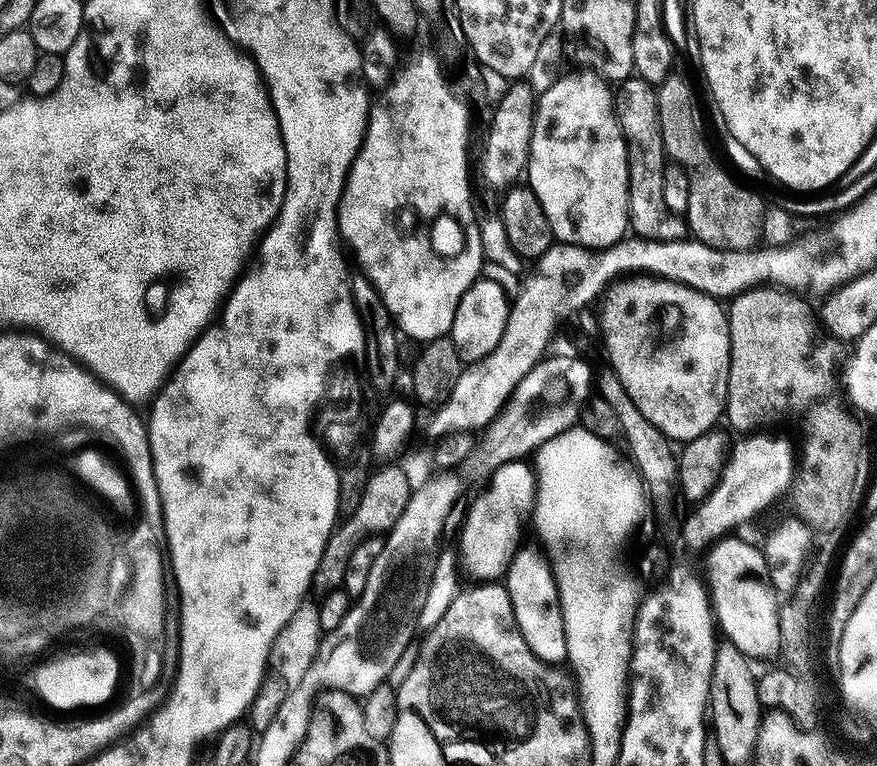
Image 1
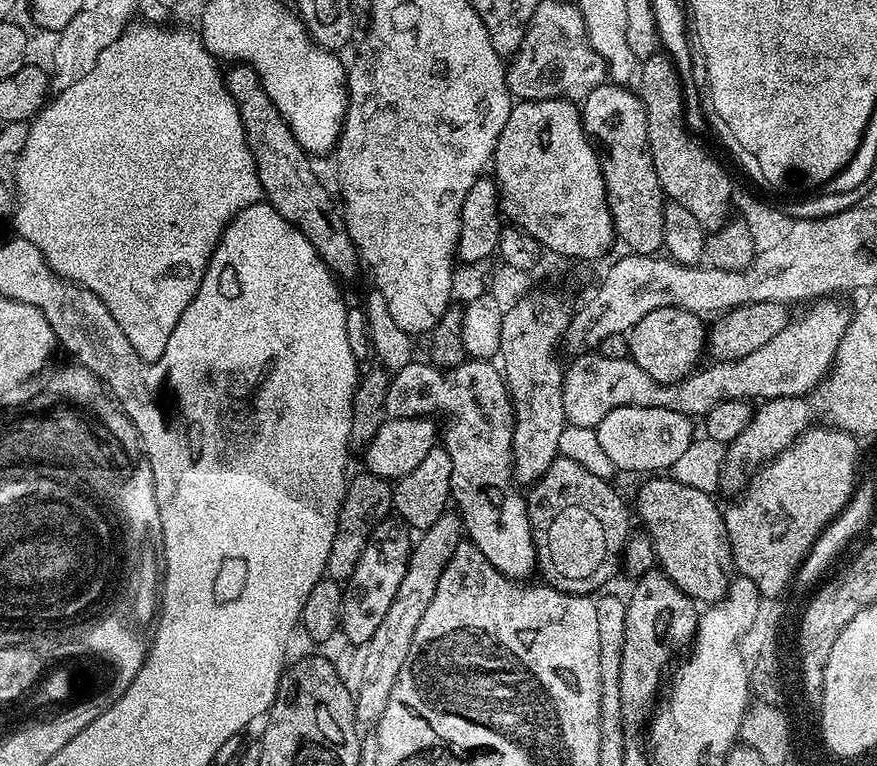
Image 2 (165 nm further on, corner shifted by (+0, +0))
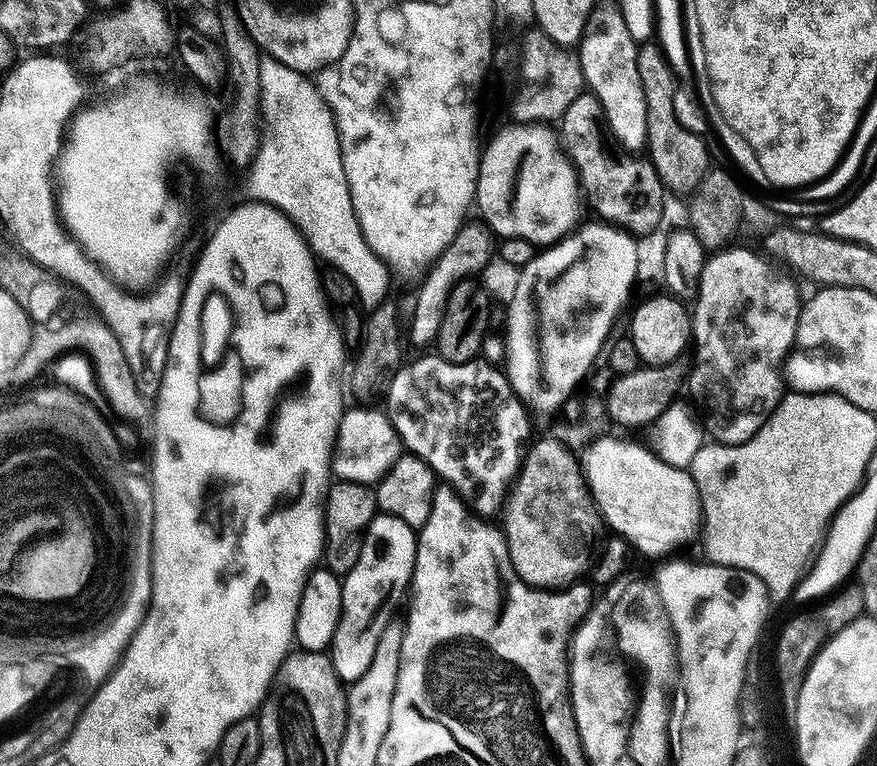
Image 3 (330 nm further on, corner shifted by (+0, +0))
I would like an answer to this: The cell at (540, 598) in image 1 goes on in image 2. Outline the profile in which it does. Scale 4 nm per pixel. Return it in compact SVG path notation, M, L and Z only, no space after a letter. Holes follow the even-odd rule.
M474 359L456 368L445 369L431 362L413 362L404 369L393 371L390 377L385 410L391 419L428 418L436 414L432 412L452 412L456 408L454 460L457 465L464 464L464 480L455 481L454 504L466 529L467 539L484 555L486 562L490 562L490 566L497 568L506 578L527 581L527 576L538 568L536 540L528 517L528 501L512 474L512 435L516 425L516 410L501 369L495 363Z

